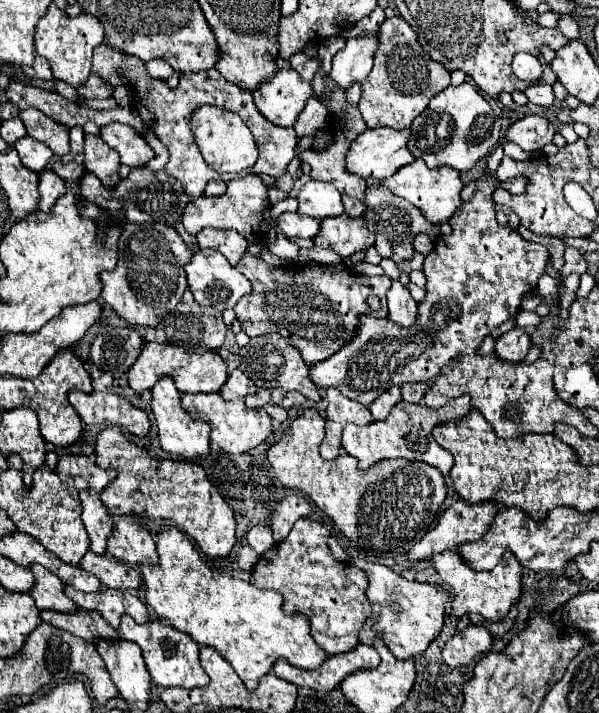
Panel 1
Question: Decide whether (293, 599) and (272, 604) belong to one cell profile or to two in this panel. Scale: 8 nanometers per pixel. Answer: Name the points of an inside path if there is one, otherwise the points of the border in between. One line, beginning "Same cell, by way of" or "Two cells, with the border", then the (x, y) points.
Two cells, with the border (249, 581), (256, 588), (273, 590), (281, 594), (283, 596), (283, 611), (288, 616), (304, 615), (310, 623), (310, 634), (320, 647)

